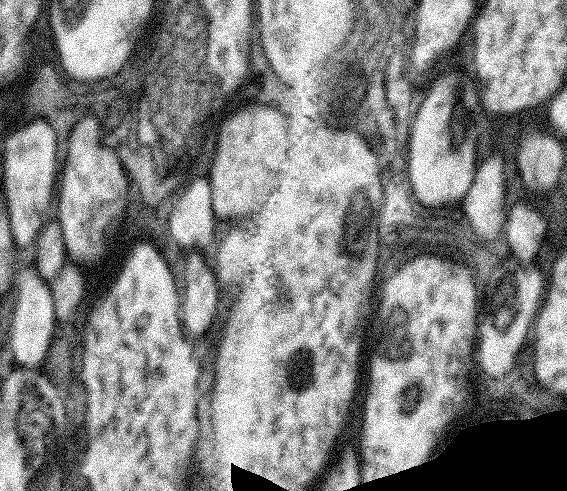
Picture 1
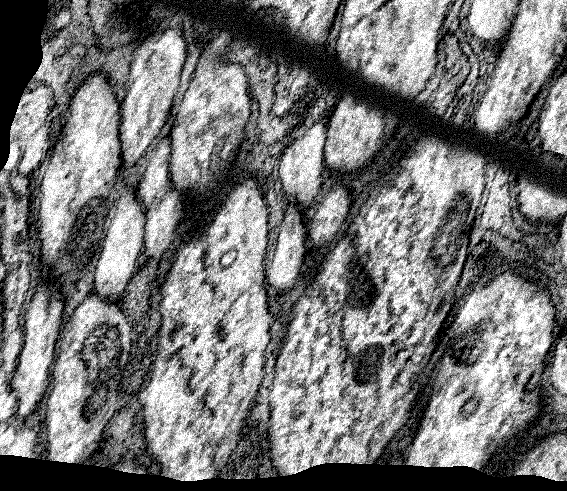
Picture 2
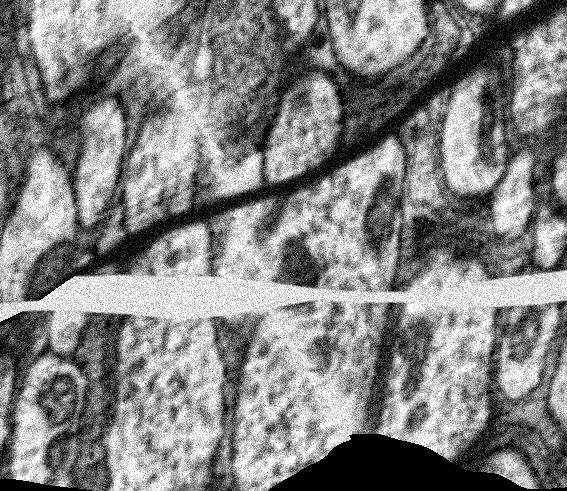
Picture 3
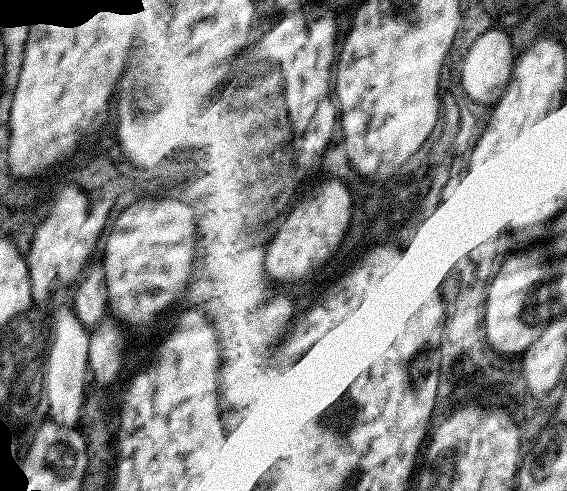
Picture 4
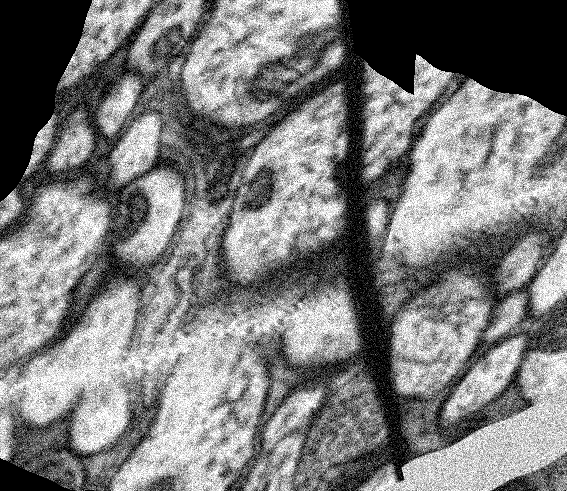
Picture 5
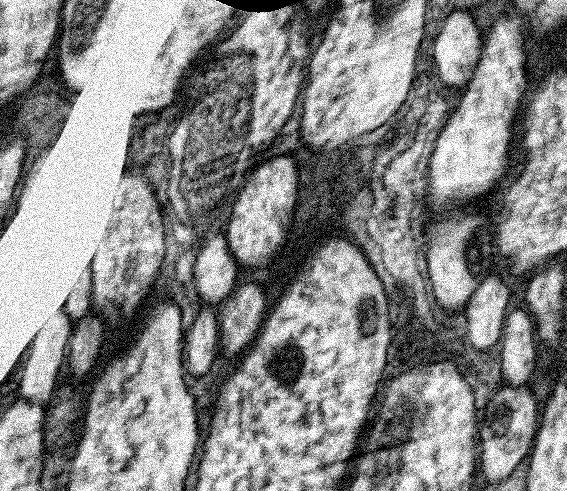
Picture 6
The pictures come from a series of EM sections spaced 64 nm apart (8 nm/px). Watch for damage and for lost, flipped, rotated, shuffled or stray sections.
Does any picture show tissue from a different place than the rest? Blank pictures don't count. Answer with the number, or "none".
none

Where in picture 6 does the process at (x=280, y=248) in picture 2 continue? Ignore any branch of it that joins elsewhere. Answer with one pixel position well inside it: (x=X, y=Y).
(x=203, y=345)

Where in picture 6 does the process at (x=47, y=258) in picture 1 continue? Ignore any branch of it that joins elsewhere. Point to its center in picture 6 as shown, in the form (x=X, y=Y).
(x=79, y=296)

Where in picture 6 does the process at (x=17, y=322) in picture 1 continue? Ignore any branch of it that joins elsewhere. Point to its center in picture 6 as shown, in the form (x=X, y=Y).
(x=52, y=335)

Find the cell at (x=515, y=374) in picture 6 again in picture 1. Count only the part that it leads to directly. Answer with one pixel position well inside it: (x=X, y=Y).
(x=527, y=229)

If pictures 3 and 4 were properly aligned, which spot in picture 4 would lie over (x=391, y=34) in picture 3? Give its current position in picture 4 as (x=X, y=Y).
(x=401, y=127)

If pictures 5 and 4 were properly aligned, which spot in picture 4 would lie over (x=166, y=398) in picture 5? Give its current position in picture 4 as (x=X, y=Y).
(x=436, y=108)

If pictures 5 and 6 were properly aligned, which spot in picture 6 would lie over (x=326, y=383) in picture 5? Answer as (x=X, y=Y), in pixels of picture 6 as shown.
(x=252, y=146)

